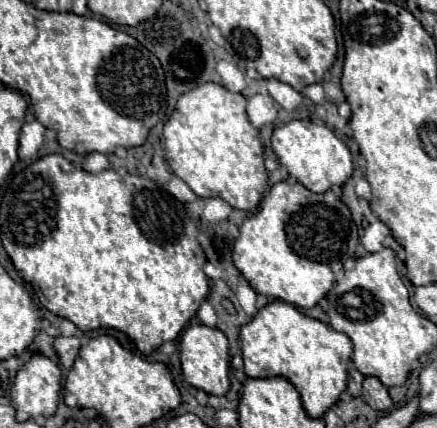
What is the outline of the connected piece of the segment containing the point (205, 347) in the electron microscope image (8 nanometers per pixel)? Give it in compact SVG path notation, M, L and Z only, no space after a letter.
M191 325L185 329L181 337L181 369L185 381L195 387L203 389L207 395L225 395L229 391L229 343L227 337L215 329L205 325Z

